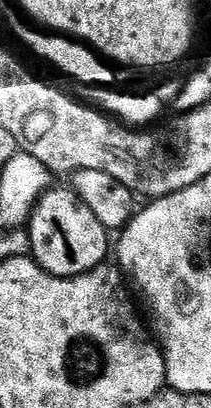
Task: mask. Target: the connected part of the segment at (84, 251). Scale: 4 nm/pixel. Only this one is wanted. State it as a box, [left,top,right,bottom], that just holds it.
[28,192,112,276]

